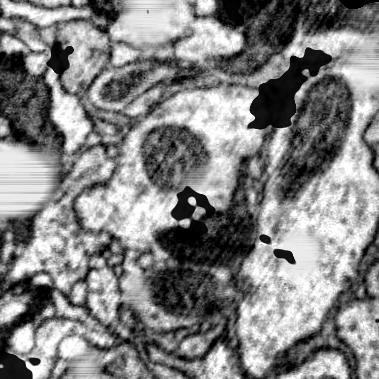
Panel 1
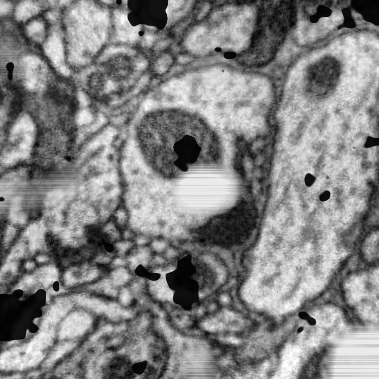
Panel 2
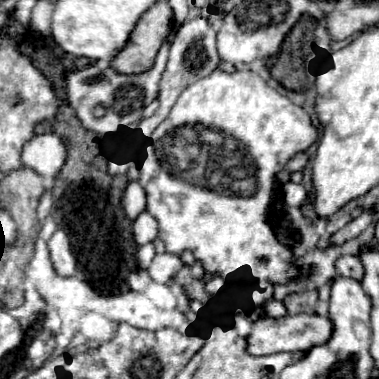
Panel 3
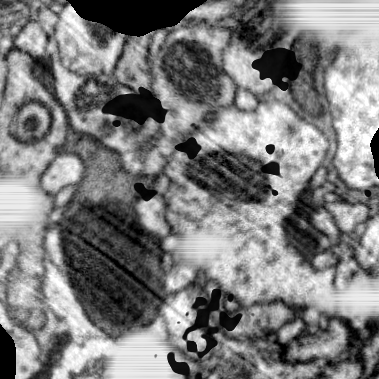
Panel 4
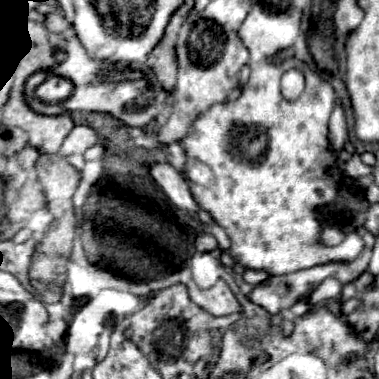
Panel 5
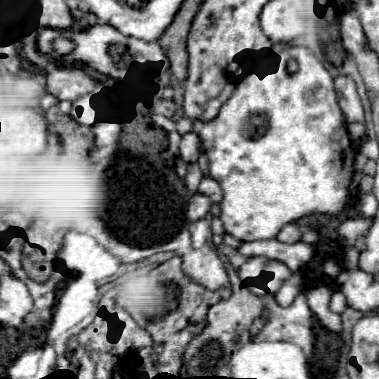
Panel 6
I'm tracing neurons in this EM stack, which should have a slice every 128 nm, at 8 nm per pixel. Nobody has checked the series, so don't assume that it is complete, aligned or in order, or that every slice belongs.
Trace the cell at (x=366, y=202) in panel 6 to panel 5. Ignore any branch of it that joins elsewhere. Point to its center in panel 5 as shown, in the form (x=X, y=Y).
(x=378, y=216)

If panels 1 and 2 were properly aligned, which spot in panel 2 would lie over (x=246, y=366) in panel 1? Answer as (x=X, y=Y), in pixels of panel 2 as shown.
(x=247, y=348)

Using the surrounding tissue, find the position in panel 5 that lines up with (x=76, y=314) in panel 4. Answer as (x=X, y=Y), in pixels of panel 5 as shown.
(x=91, y=278)

